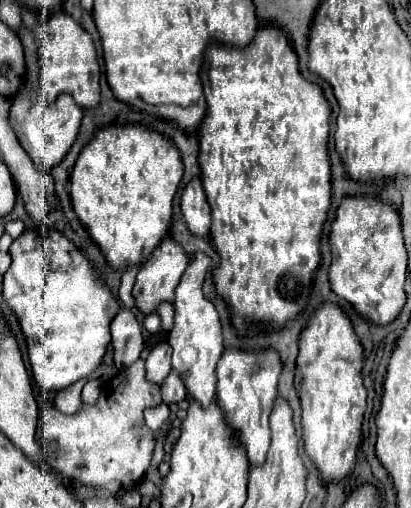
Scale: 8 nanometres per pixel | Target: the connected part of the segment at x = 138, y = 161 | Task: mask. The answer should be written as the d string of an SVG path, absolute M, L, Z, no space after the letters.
M142 124L126 126L98 126L94 138L82 148L72 176L70 176L70 198L76 216L90 230L92 238L102 248L106 260L118 268L128 268L130 264L142 264L156 244L168 234L172 220L172 202L182 178L180 152L172 140L158 134Z

